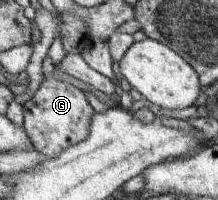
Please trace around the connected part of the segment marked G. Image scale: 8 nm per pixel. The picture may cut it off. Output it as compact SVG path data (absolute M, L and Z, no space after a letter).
M55 78L43 80L32 98L23 102L23 128L33 147L47 159L59 157L65 149L85 141L89 137L89 125L95 111L85 92L69 82Z

